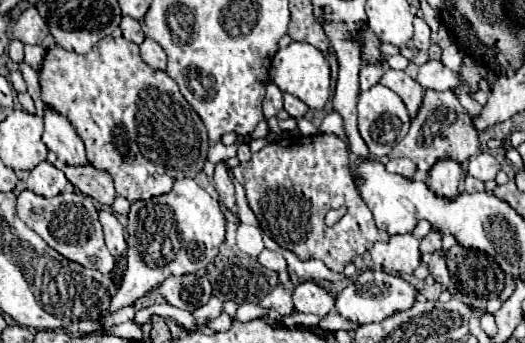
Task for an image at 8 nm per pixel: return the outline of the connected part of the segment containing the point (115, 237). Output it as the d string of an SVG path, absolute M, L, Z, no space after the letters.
M99 210L99 220L103 224L103 234L105 234L105 244L113 256L125 256L127 254L127 244L123 238L123 226L119 220L113 216L109 210Z

